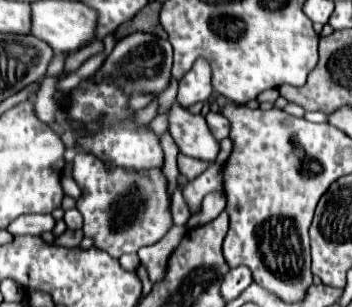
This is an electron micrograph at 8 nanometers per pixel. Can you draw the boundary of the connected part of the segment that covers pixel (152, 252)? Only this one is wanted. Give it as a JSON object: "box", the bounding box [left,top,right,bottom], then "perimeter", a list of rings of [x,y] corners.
{"box":[139,225,185,283],"perimeter":[[[174,225],[161,241],[157,241],[157,245],[149,245],[149,247],[139,249],[139,259],[147,267],[153,283],[163,279],[167,259],[173,253],[173,249],[177,247],[177,243],[181,241],[181,237],[185,236],[184,229],[185,227]]]}

